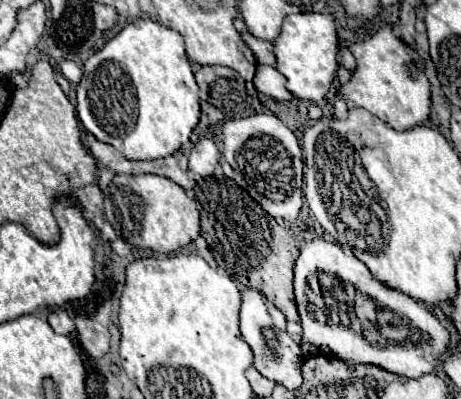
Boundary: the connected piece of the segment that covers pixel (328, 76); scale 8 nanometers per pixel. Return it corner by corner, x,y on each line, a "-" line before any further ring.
329,13
287,15
283,19
283,31
275,41
277,71
287,77
287,89
295,97
319,103
333,87
333,79
339,69
337,51
339,51
339,37
333,15

